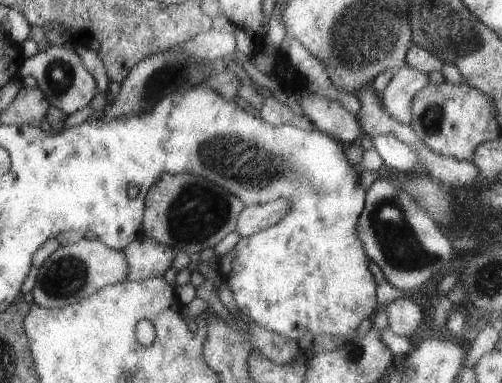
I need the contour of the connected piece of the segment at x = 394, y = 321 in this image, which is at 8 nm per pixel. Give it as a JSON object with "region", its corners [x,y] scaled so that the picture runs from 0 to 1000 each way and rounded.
{"region":[[[809,768],[763,802],[773,822],[777,862],[785,872],[813,883],[837,851],[841,836],[837,804]]]}

